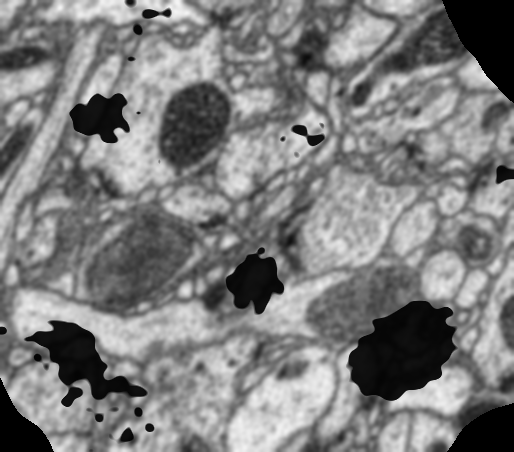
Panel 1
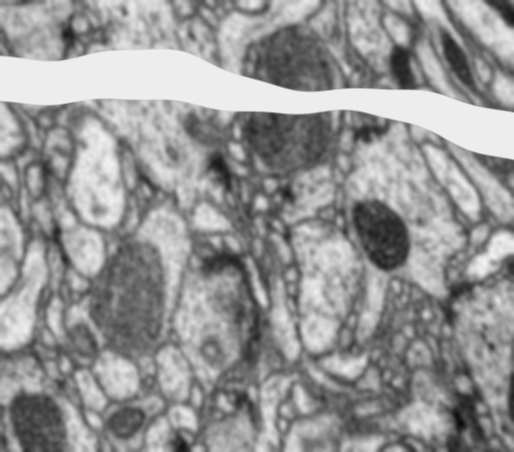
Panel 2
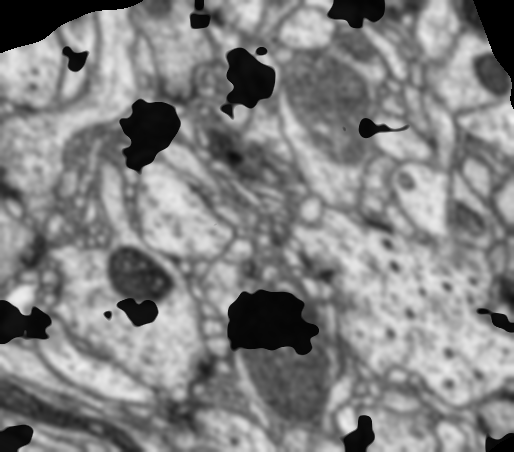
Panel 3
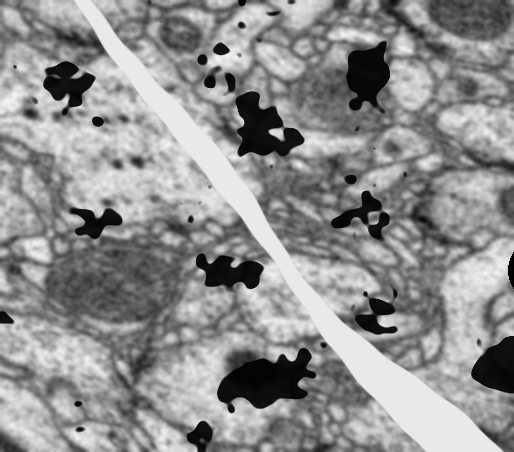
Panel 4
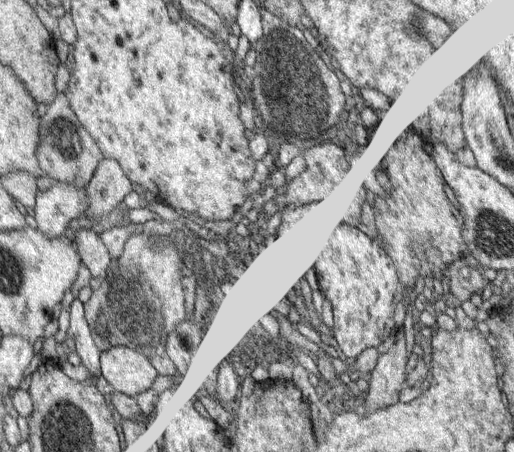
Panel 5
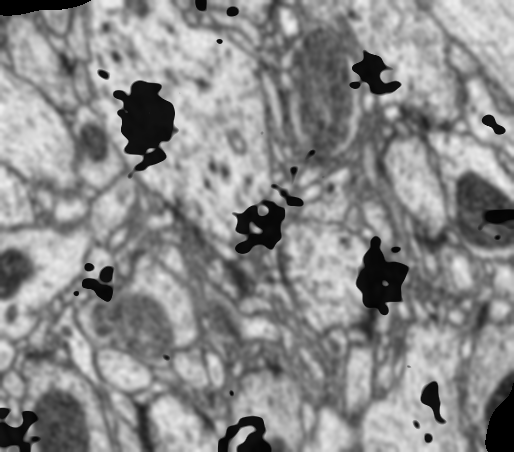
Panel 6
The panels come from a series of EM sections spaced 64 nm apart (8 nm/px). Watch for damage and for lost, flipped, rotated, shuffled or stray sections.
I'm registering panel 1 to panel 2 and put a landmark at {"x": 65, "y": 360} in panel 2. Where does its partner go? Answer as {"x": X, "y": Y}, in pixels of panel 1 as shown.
{"x": 458, "y": 322}

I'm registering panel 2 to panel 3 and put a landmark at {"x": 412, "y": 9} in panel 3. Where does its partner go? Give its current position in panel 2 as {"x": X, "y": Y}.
{"x": 21, "y": 361}

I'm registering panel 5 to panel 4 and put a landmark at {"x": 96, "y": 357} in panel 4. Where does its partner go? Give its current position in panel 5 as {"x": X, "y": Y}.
{"x": 362, "y": 67}

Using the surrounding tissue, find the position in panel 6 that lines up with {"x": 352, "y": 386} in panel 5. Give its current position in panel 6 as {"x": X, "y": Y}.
{"x": 326, "y": 367}

